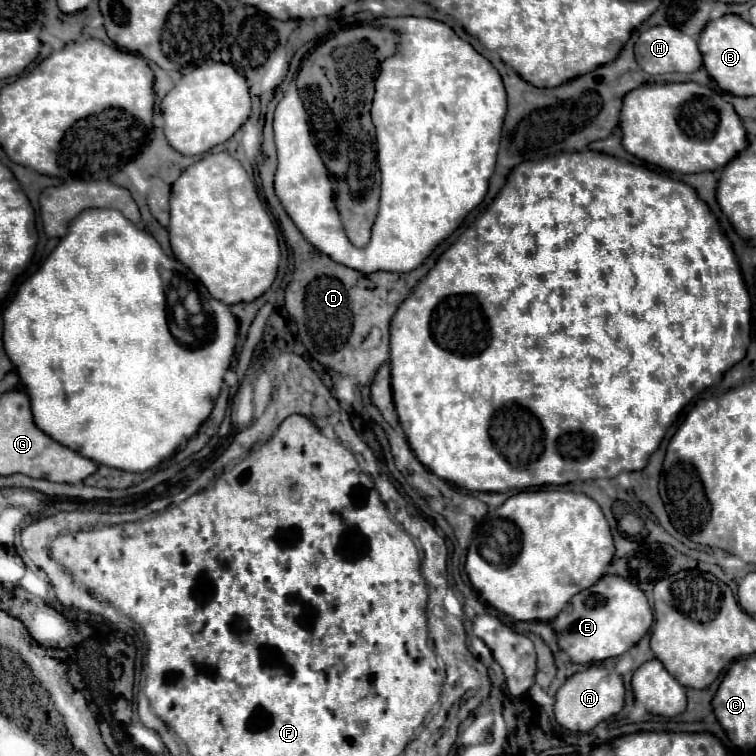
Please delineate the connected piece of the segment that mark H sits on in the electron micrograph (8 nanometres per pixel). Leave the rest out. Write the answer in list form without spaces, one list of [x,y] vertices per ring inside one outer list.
[[[669,25],[649,27],[635,41],[635,59],[645,73],[693,73],[703,61],[697,41]]]

